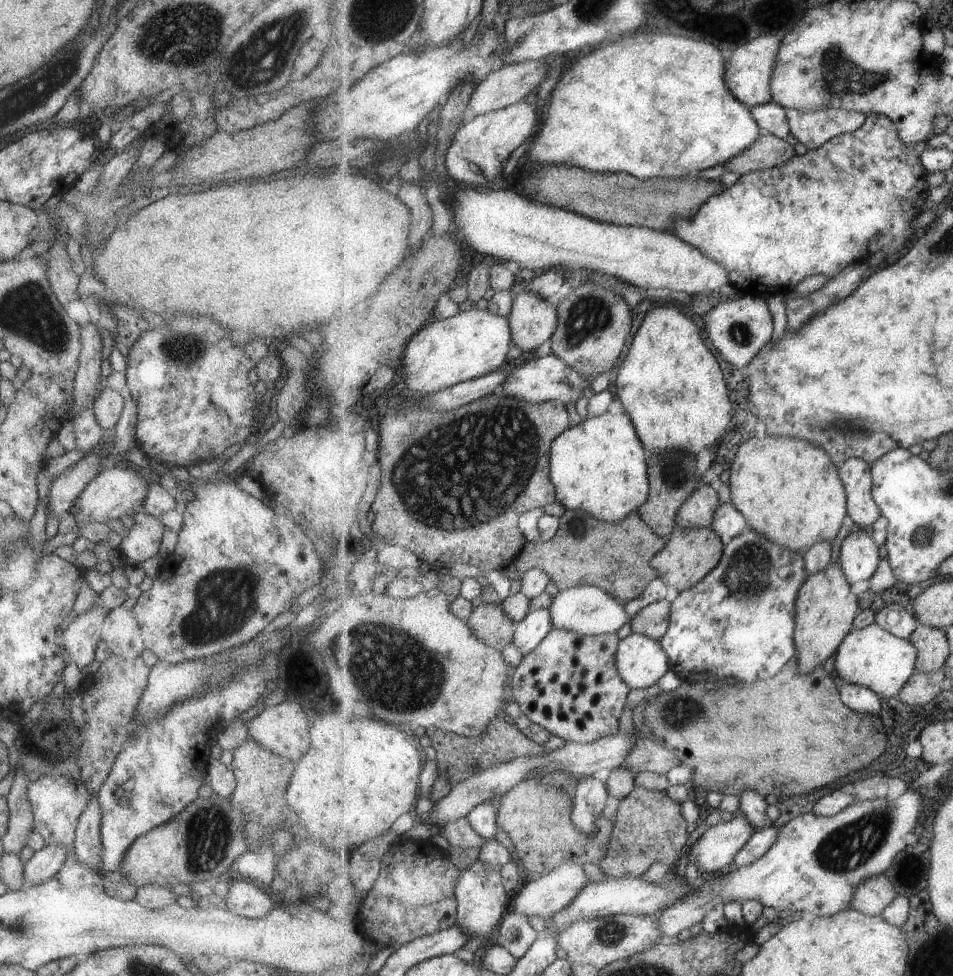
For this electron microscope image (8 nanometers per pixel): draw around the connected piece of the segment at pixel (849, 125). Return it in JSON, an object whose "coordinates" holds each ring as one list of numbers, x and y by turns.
{"coordinates":[[789,109,787,116,792,138,810,150,823,146,833,137,863,126,867,115,847,109,818,109,813,112]]}

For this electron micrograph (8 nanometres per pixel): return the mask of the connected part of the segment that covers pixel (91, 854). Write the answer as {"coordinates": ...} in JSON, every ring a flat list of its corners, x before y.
{"coordinates":[[89,794,89,802,79,819,74,831,73,851,81,864,99,873,101,840,99,838,101,808,96,796]]}

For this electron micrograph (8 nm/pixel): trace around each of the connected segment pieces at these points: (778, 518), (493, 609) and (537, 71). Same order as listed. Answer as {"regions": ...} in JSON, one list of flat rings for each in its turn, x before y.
{"regions":[[[767,436,765,440,753,438,753,454,751,440,741,444,735,461,732,462,730,489,732,502,739,512,747,518,748,527,769,536,773,542,793,550,805,552,817,542,831,543,848,516,848,494,846,484,840,475,840,465,833,464,831,456,805,440,783,438,783,436]],[[502,603,479,605,468,622,479,640,499,651,513,643,518,628,518,623,503,610]],[[545,58,542,60,527,60,526,62,519,62,514,64,505,65,503,68,489,74,473,94,469,106,467,106,467,112,473,114,469,118,473,118,485,115,503,108,507,108,511,105,521,103,525,96,529,95,531,91,537,90,541,82,545,80,547,76,547,62]]]}

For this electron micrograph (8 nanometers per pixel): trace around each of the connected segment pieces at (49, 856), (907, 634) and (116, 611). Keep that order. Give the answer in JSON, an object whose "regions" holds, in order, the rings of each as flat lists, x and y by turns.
{"regions":[[[51,844,35,851,33,856,23,864,25,886,39,885,46,882,55,875,64,861,65,850,63,850,63,846]],[[891,604,882,609,876,614,876,623,887,632,905,639,910,639,920,626,916,612,909,612,901,604]],[[122,605,106,612,100,627,100,639,112,655,125,659,133,660,143,650,139,624,133,612]]]}

